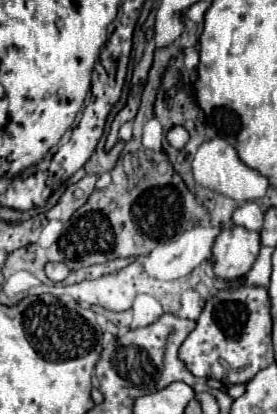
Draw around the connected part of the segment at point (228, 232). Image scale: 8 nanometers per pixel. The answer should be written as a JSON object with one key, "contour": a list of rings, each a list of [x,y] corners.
{"contour":[[[229,226],[219,232],[213,244],[213,272],[223,280],[235,280],[249,272],[259,254],[259,232],[243,226]]]}

